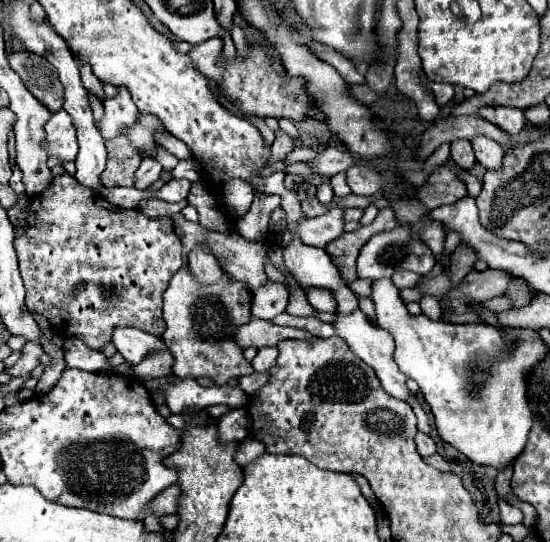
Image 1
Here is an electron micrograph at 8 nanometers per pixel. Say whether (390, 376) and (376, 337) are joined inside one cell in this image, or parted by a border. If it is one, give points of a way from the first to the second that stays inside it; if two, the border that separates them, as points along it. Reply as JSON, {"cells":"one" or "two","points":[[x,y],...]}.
{"cells":"one","points":[[379,360]]}

